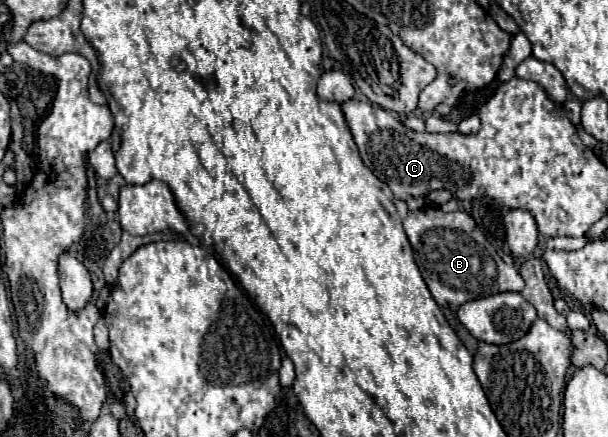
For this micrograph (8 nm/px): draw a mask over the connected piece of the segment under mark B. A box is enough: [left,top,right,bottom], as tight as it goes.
[404,207,524,311]

